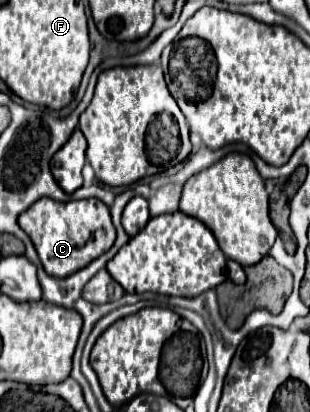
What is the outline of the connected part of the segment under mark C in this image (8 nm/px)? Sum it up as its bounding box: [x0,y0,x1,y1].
[19,197,115,277]

